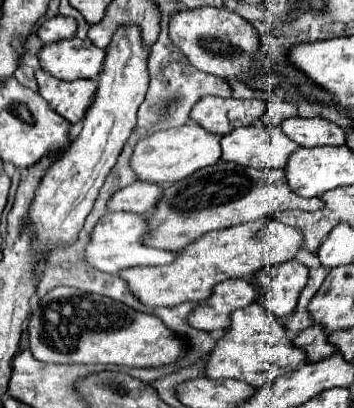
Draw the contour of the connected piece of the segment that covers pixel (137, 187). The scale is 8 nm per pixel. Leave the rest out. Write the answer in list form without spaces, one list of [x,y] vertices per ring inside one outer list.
[[[135,181],[133,185],[117,191],[107,201],[107,211],[127,211],[127,213],[143,215],[157,205],[161,195],[163,195],[163,189],[159,185]]]

